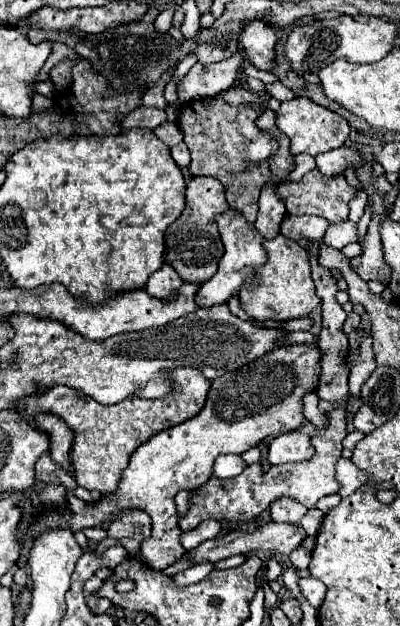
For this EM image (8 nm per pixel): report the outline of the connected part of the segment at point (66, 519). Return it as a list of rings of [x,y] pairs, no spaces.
[[[315,344],[279,346],[263,354],[259,360],[215,378],[211,382],[207,402],[195,418],[157,432],[131,454],[129,466],[123,470],[115,492],[103,496],[103,500],[95,504],[87,504],[81,514],[75,514],[69,508],[61,514],[61,508],[57,506],[39,508],[29,522],[27,536],[33,540],[47,528],[69,528],[71,532],[97,528],[103,522],[109,522],[117,512],[139,508],[153,518],[153,532],[139,548],[145,562],[157,570],[165,570],[179,562],[185,548],[179,540],[181,530],[177,526],[177,508],[173,500],[177,490],[195,490],[209,480],[213,462],[219,454],[243,454],[269,436],[275,438],[283,432],[297,430],[305,422],[303,396],[317,392],[319,386],[321,356],[323,352]]]

